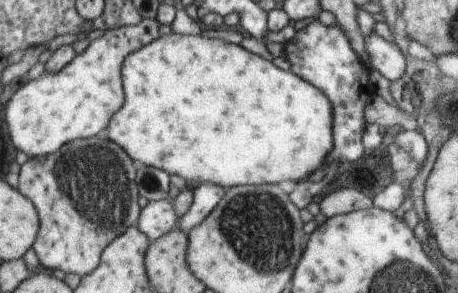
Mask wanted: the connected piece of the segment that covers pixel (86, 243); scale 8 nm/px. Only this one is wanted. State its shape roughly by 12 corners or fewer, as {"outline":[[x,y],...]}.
{"outline":[[99,136],[20,166],[39,262],[80,277],[137,226],[133,160]]}

